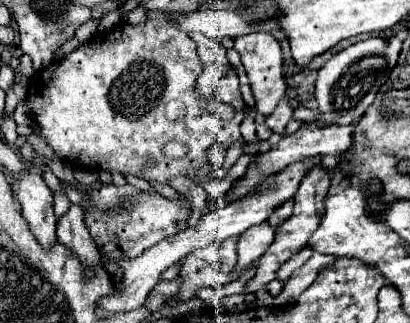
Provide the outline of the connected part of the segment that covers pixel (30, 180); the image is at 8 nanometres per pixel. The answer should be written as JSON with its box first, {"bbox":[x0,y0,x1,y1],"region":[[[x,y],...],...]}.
{"bbox":[17,170,57,248],"region":[[[37,170],[21,172],[17,182],[17,200],[21,202],[23,216],[29,222],[41,246],[49,248],[55,238],[57,218],[53,214],[53,194]]]}

